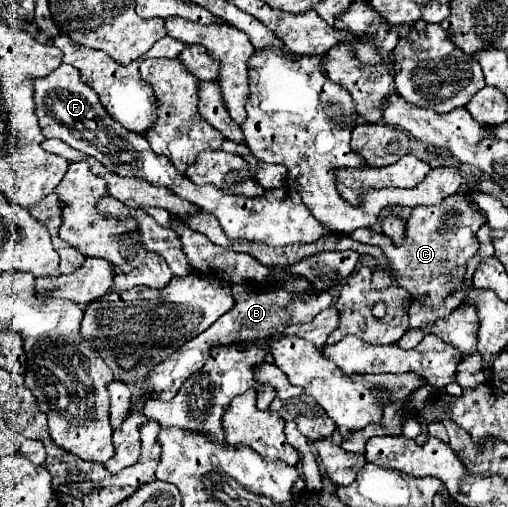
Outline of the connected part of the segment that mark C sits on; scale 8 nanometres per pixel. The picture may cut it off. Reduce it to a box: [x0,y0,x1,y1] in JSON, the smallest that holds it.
[352,193,486,307]

